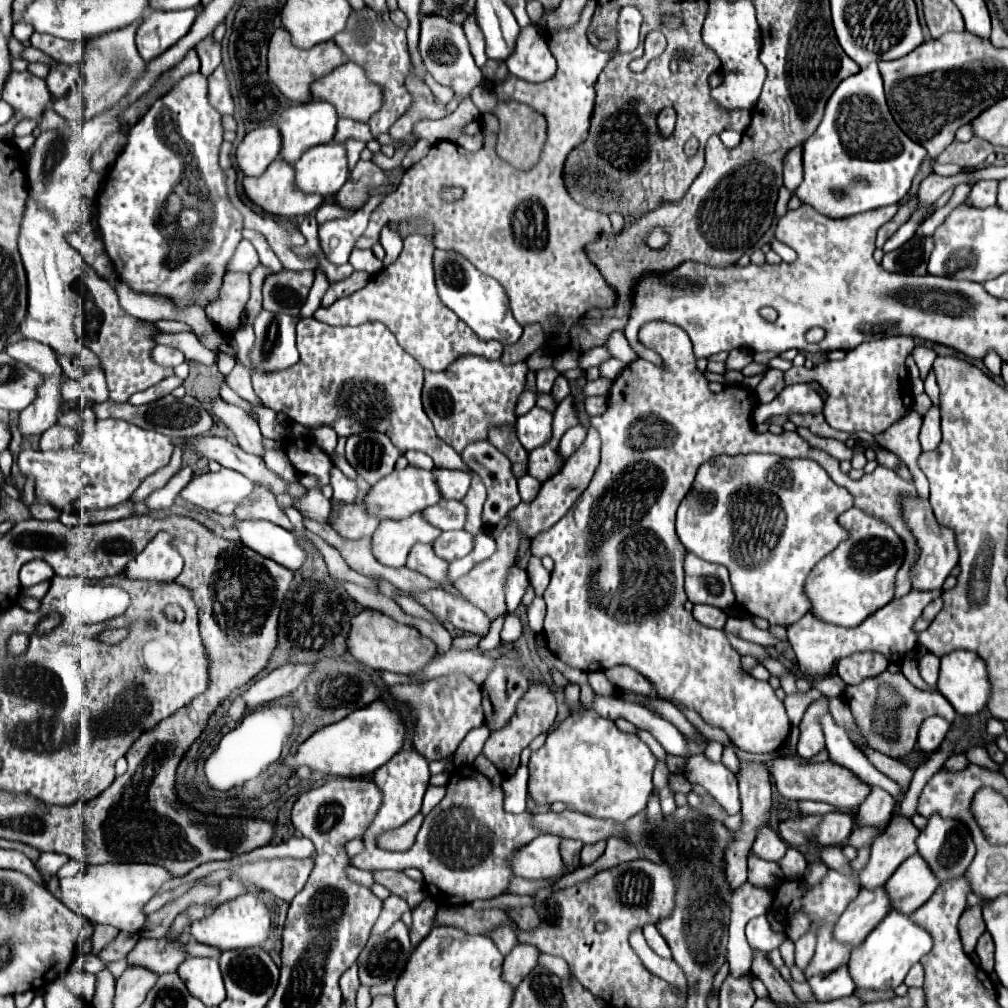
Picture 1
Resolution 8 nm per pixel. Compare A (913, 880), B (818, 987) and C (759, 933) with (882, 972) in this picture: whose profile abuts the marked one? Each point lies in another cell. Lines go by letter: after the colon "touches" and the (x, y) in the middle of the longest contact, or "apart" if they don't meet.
A: touches (902, 911)
B: touches (851, 977)
C: apart

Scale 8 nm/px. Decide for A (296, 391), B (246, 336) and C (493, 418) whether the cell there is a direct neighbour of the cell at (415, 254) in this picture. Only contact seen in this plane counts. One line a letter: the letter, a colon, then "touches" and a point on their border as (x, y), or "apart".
A: touches (385, 327)
B: apart
C: touches (458, 357)

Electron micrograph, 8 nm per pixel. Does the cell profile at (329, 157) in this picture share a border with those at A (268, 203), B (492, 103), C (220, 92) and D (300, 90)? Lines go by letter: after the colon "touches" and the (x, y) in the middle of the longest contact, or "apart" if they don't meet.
A: touches (299, 187)
B: apart
C: apart
D: apart

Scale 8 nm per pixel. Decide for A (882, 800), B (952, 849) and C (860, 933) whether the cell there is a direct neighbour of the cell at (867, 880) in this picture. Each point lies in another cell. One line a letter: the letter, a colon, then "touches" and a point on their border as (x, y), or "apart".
A: touches (889, 820)
B: touches (916, 841)
C: touches (874, 887)

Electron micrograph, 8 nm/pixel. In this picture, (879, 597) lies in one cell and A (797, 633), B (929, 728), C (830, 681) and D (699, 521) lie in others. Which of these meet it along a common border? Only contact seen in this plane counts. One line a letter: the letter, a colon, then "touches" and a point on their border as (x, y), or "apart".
A: touches (854, 625)
B: apart
C: apart
D: touches (827, 555)

